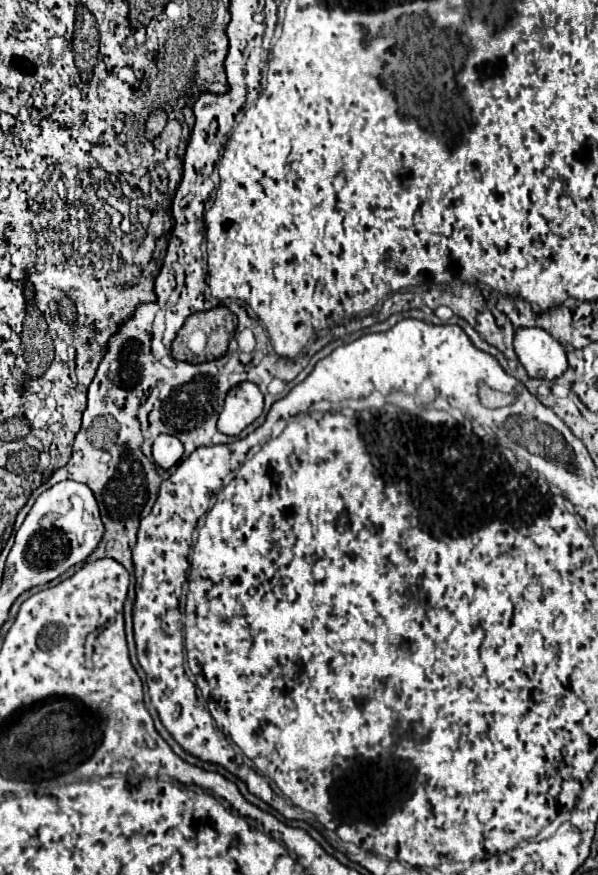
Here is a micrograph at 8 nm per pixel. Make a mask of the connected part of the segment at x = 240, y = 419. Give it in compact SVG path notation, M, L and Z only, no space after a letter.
M242 382L234 386L224 402L218 418L218 430L228 436L238 436L246 426L250 426L264 410L264 396L252 382Z

